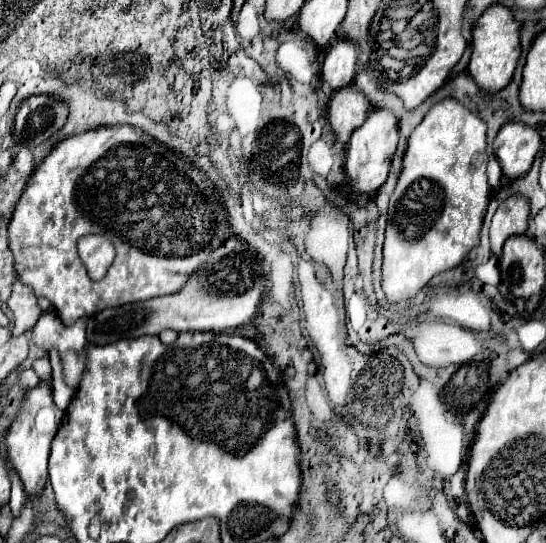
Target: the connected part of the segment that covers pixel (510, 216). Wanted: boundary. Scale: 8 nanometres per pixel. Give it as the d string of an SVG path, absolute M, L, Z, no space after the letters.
M514 195L504 201L504 205L498 207L492 227L490 227L490 243L492 243L492 255L498 259L500 251L504 247L504 241L512 235L524 235L528 227L530 217L530 205L524 197Z

